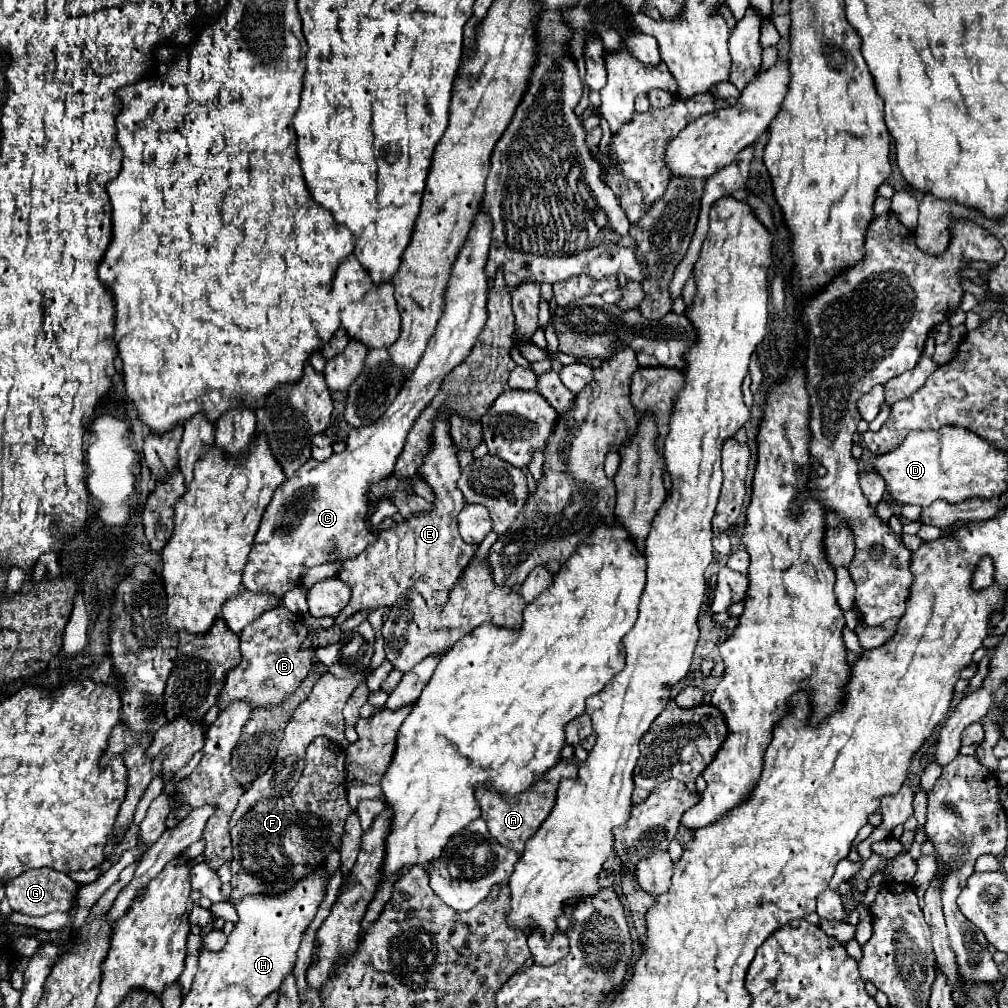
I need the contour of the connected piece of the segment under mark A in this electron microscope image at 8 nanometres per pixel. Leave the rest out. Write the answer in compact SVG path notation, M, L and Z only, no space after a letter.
M561 759L555 767L551 767L551 771L547 771L547 775L543 775L543 779L539 779L539 783L535 783L535 787L531 787L531 791L523 791L523 795L519 799L503 799L503 795L499 795L495 791L483 791L483 787L479 787L479 791L475 791L475 793L477 793L477 801L481 805L481 817L487 821L491 837L497 839L503 847L509 847L521 855L529 837L535 835L535 831L541 827L545 817L551 813L551 809L555 805L559 781L563 777L575 779L575 775L577 775L577 765Z

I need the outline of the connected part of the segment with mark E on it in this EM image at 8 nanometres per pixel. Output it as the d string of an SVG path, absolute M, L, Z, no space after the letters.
M437 417L433 423L433 433L431 433L431 451L429 455L425 455L423 465L419 467L419 475L425 481L425 485L431 489L433 493L433 503L429 511L423 511L419 515L413 515L409 519L397 521L391 529L381 531L375 539L375 543L371 543L367 547L367 551L361 551L355 559L347 559L343 561L341 567L341 579L345 583L351 585L351 601L349 605L339 613L339 617L335 619L337 625L341 625L347 617L351 617L357 611L363 609L377 609L379 605L387 605L393 607L399 599L399 595L403 595L407 589L417 589L425 601L429 605L445 605L449 599L449 591L453 587L453 583L459 579L461 571L469 565L471 557L477 551L477 545L471 543L463 543L461 535L458 533L457 516L465 505L465 497L457 487L459 481L459 461L457 461L457 451L455 451L455 443L451 443L451 435L449 435L449 423L443 417Z

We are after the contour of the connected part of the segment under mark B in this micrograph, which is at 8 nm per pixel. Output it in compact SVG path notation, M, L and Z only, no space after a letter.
M279 605L263 613L255 621L251 621L239 633L239 637L241 637L243 659L239 665L235 665L235 669L227 673L223 691L217 697L221 709L225 709L235 699L251 701L255 707L277 705L289 693L293 693L299 687L299 683L307 677L313 659L313 649L303 647L307 629L303 625L303 617L291 613L285 605Z

